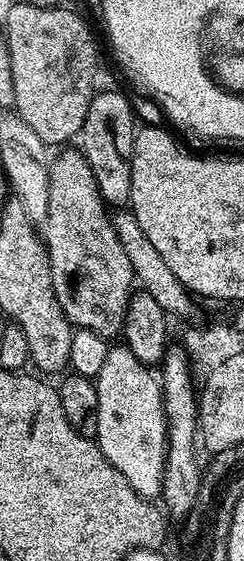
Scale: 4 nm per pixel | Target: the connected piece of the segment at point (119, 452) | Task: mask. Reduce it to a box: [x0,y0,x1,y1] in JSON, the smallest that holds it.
[94,343,168,498]

